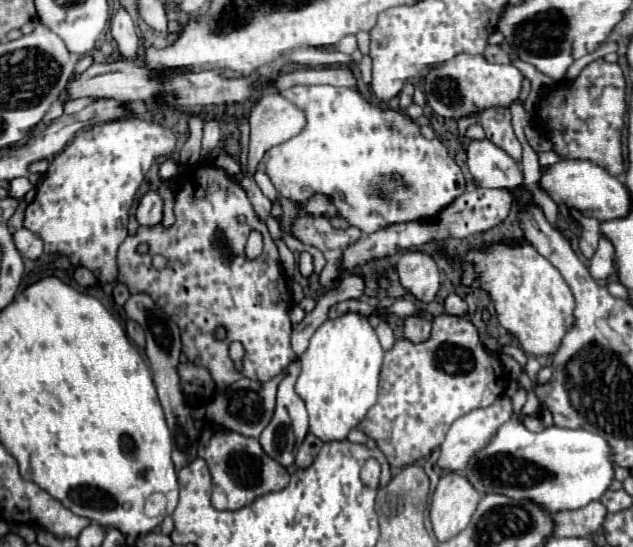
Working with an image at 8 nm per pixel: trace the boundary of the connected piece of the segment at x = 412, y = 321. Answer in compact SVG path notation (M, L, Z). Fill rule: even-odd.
M407 317L403 323L403 329L405 329L405 339L415 343L423 343L431 335L431 323L419 317Z

